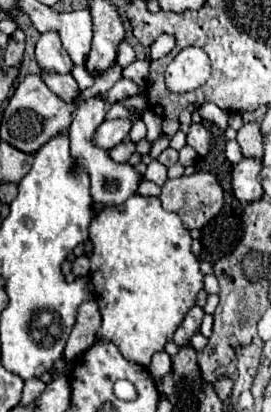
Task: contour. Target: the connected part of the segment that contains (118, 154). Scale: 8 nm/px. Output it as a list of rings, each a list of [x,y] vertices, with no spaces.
[[[125,138],[121,144],[117,144],[113,150],[111,150],[111,158],[117,160],[117,162],[125,162],[129,160],[129,156],[135,152],[135,142],[131,142],[129,138]]]

